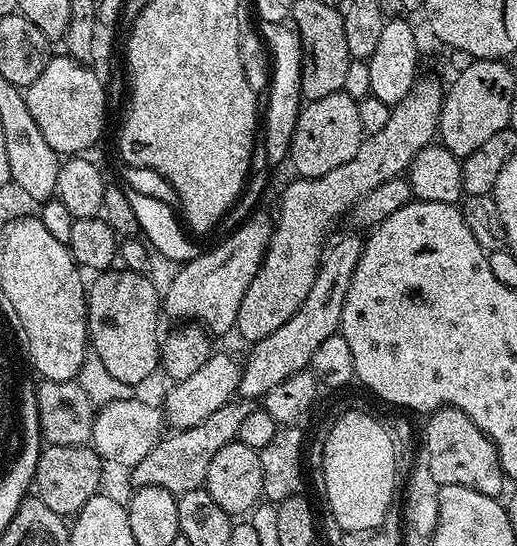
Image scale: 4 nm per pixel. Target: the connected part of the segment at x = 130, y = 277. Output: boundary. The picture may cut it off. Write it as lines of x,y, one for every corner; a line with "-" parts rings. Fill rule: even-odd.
112,268
99,273
88,288
88,336
93,355
100,357
106,370
114,378
133,388
146,381
159,369
160,333
158,322
162,320
162,297
156,292
153,282
145,273
130,271
125,268

